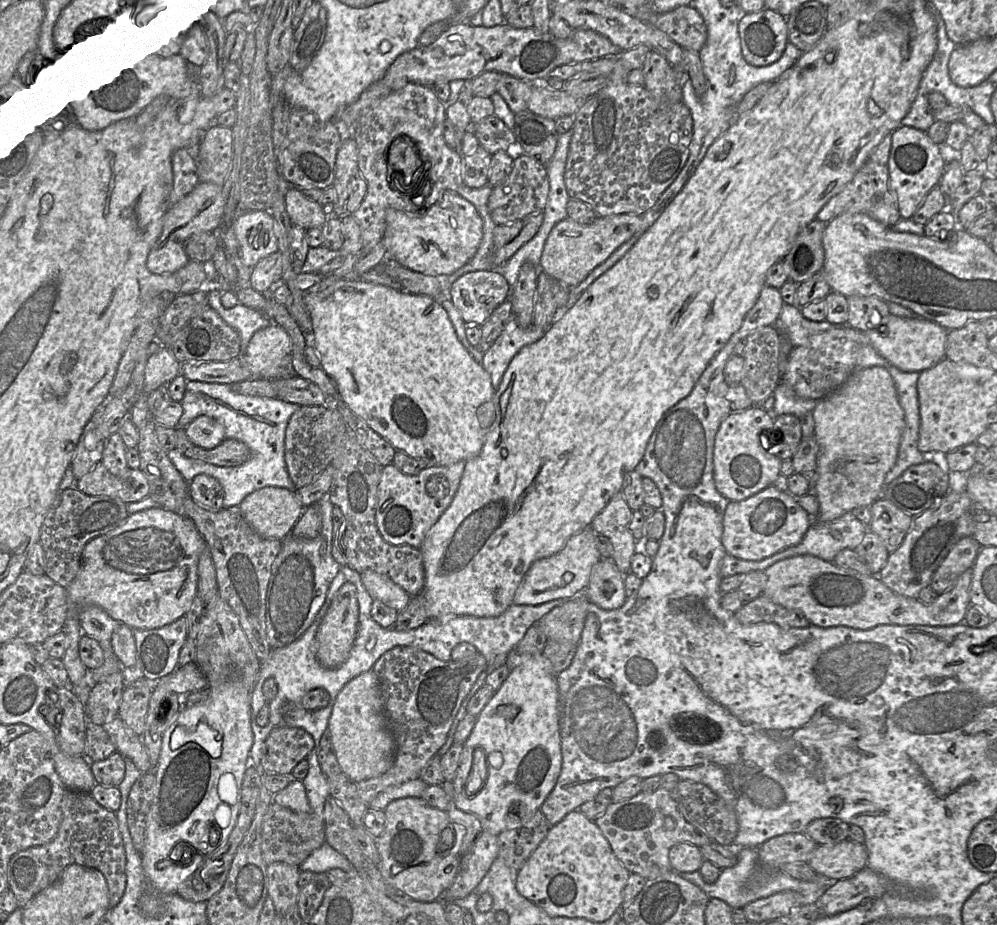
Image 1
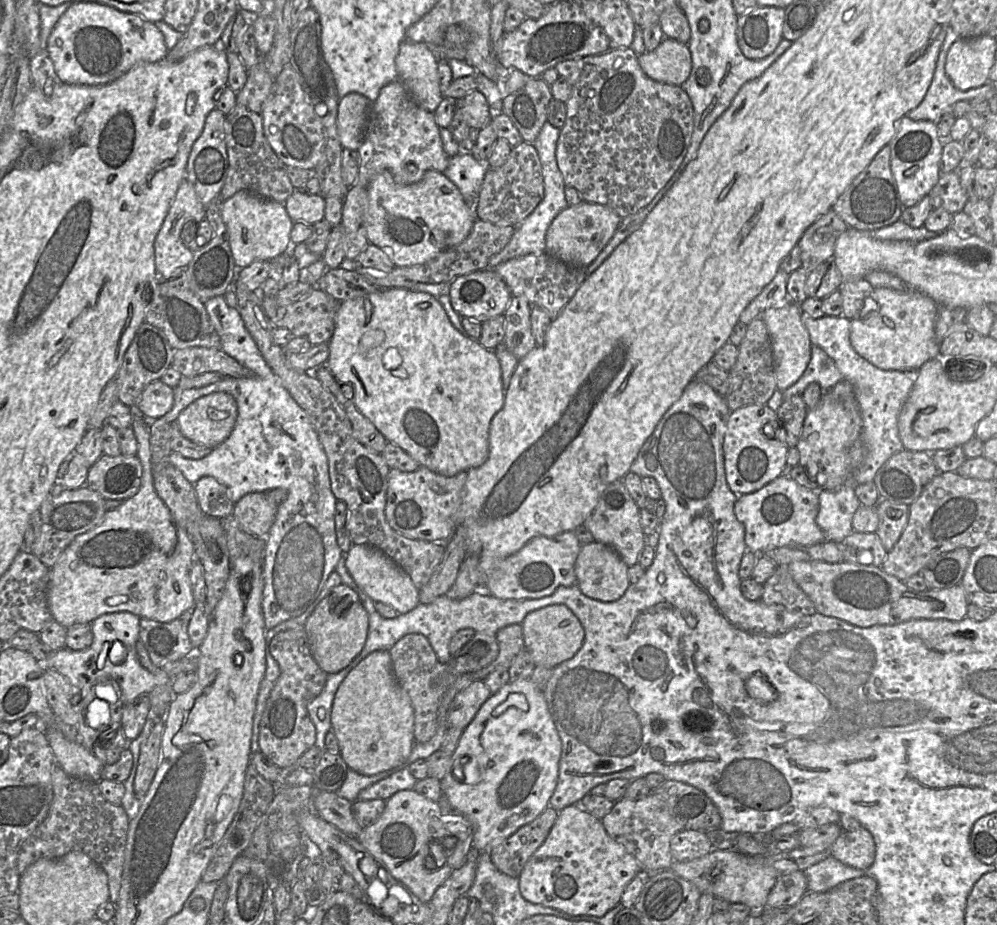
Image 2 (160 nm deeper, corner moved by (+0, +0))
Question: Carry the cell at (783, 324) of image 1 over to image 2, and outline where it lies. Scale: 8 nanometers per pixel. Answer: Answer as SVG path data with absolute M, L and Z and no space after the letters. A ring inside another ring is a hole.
M801 313L801 320L808 330L810 342L822 348L835 362L843 379L852 387L862 415L862 433L860 440L865 449L861 466L853 473L853 483L872 482L879 468L895 453L902 451L903 443L899 436L898 418L914 385L913 372L883 370L860 356L850 341L851 321L840 316L824 315L812 318Z

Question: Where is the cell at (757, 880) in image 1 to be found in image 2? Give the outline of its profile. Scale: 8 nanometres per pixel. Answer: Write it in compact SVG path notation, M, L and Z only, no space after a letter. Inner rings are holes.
M829 856L821 862L804 870L808 892L828 892L835 886L866 875L866 870L847 866Z

